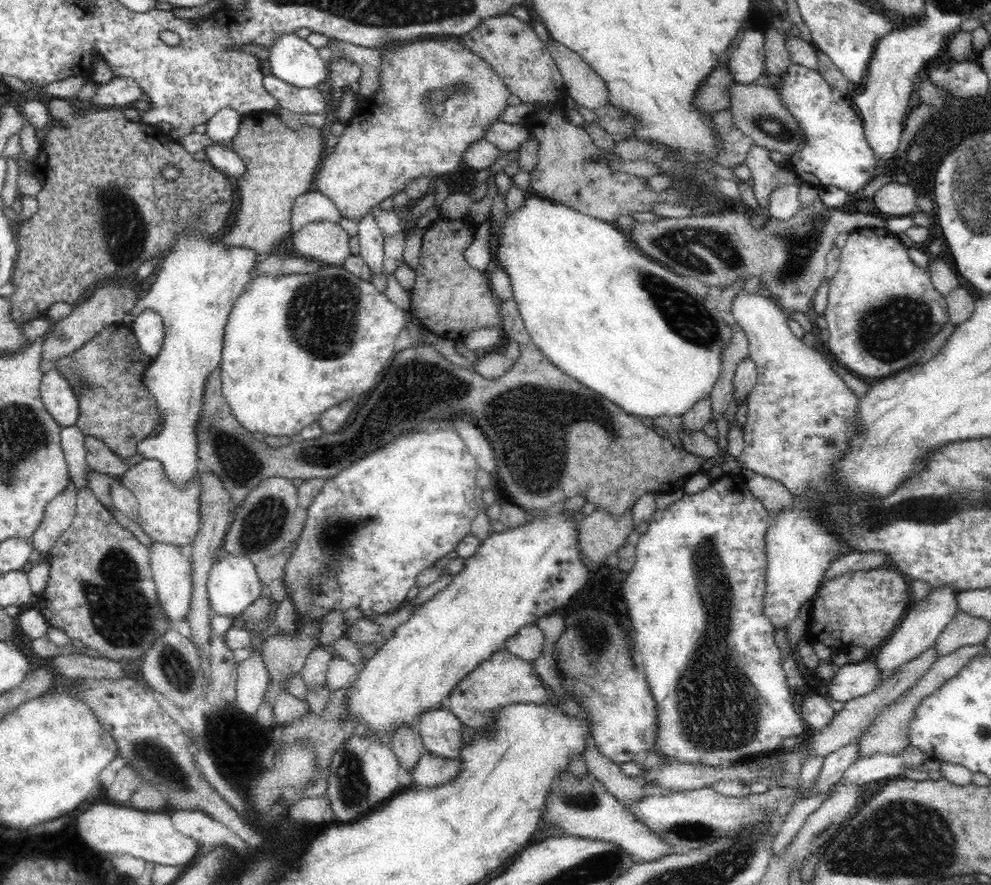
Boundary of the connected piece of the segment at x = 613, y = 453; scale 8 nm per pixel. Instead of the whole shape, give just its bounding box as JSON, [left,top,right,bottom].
[196,300,704,516]

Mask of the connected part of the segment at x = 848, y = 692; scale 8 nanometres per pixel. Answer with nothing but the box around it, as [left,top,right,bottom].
[827,660,882,702]

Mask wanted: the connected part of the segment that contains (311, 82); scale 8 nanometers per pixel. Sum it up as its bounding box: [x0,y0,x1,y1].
[270,32,328,89]

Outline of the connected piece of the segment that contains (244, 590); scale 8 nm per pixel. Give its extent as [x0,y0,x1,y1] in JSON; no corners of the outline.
[206,554,261,620]

